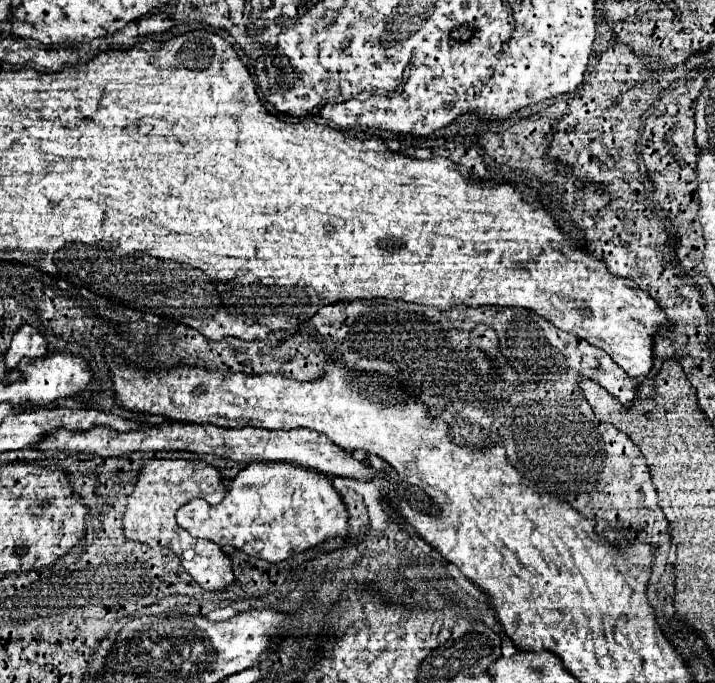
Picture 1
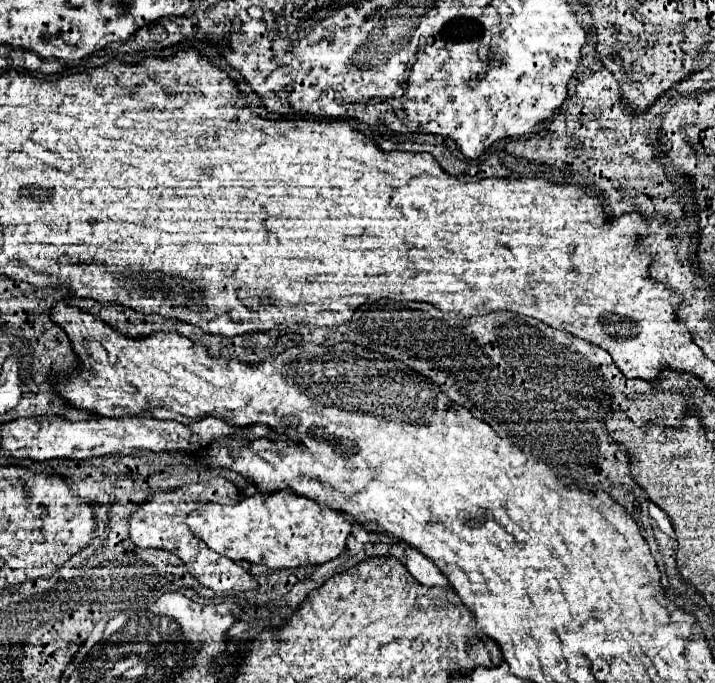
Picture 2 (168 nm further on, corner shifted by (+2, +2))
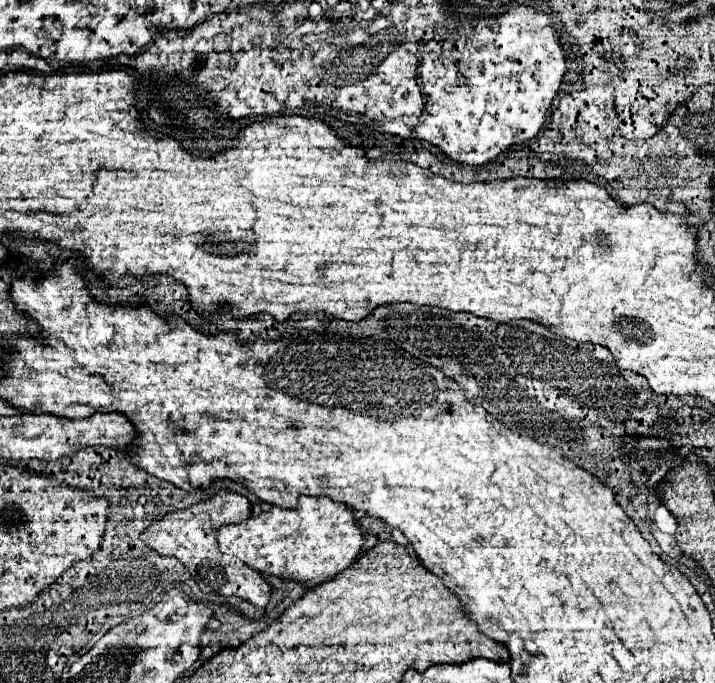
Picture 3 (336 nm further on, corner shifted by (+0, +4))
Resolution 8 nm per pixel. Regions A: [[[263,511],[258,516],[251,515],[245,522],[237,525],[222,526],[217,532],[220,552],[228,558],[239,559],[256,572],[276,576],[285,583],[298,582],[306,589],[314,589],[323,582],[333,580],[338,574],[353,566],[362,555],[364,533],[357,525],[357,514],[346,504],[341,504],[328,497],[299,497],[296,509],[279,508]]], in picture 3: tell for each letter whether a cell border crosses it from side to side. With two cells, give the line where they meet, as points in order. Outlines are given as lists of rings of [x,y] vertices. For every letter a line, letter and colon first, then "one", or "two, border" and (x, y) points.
A: one

